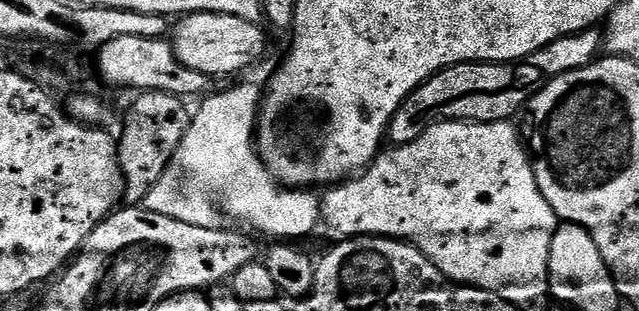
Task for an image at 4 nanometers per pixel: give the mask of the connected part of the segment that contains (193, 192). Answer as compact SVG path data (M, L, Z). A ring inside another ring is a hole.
M239 85L236 89L227 89L224 93L212 92L206 98L207 102L198 110L194 110L191 123L187 127L187 134L182 143L177 147L177 151L171 157L171 162L167 164L167 170L163 172L163 178L151 188L151 192L147 194L145 207L149 211L157 211L161 215L169 215L175 219L181 219L185 223L193 223L194 225L211 225L219 217L219 205L231 217L240 217L243 221L248 221L255 229L260 229L263 233L275 237L271 239L295 239L291 237L307 237L314 231L318 225L321 225L321 201L318 196L314 197L314 192L308 191L303 187L284 187L273 176L272 170L265 164L264 158L261 156L260 150L257 148L257 114L261 109L261 89L255 85Z

